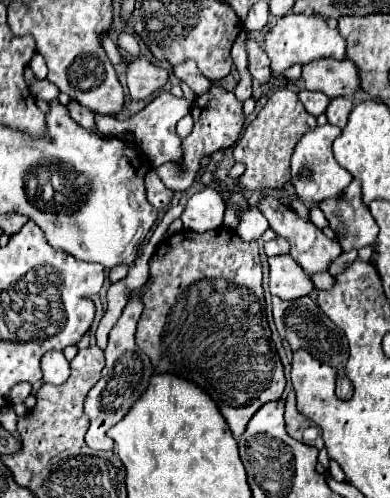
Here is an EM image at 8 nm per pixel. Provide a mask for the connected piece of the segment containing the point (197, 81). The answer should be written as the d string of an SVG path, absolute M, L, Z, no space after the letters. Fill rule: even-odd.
M191 59L183 61L183 63L175 65L175 67L171 67L171 71L173 71L173 75L179 81L187 83L195 91L195 95L201 95L201 93L205 93L211 87L211 81L201 75L201 71L197 69L197 65Z

